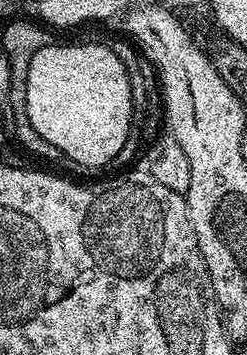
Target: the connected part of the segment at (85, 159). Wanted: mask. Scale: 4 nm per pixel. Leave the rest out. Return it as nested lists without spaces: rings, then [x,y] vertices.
[[[45,44],[28,66],[26,117],[35,134],[82,168],[102,168],[126,148],[134,103],[126,61],[106,44]]]

